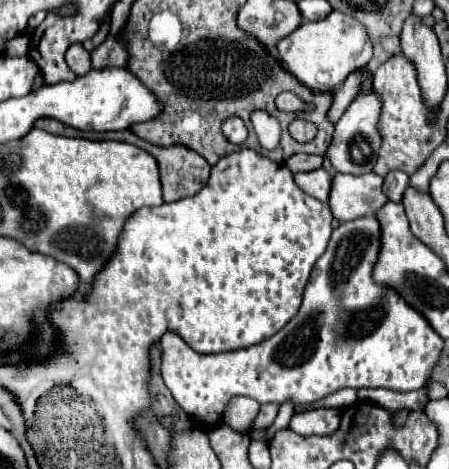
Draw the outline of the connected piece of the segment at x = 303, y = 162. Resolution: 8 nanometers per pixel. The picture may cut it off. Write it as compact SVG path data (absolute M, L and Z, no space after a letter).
M294 154L286 166L292 172L310 172L310 170L318 170L322 166L322 156L314 156L314 154Z

